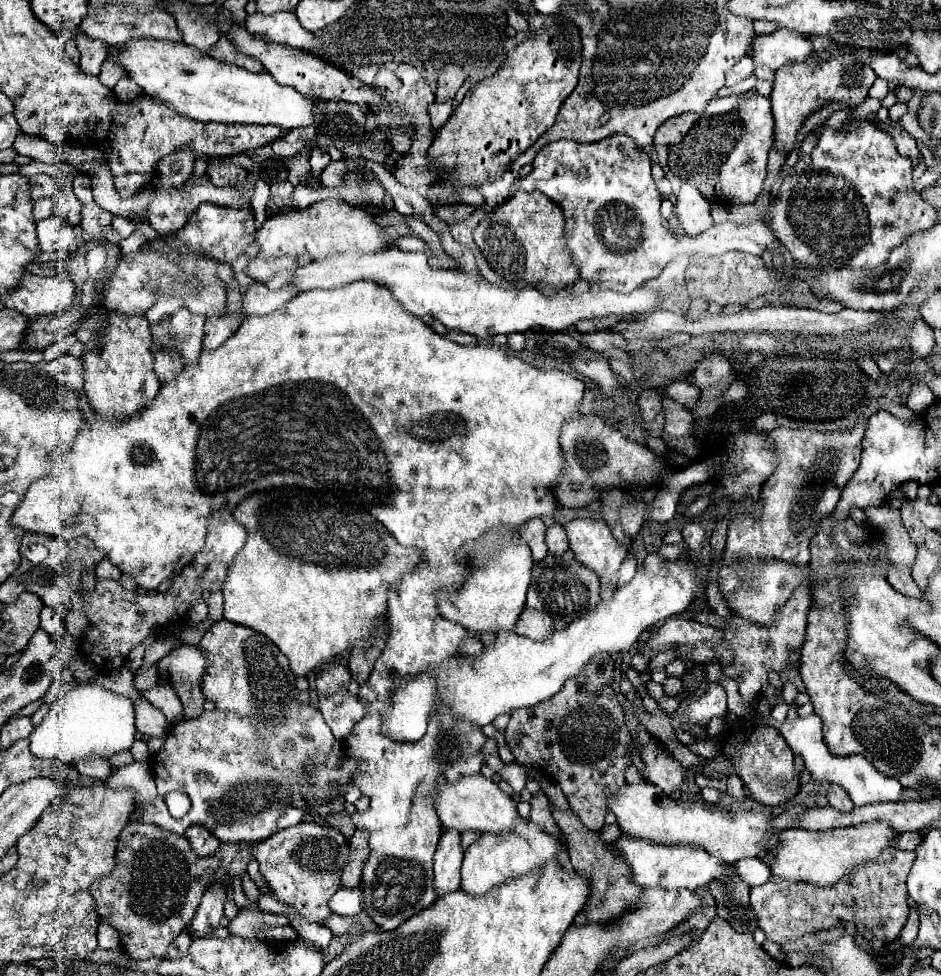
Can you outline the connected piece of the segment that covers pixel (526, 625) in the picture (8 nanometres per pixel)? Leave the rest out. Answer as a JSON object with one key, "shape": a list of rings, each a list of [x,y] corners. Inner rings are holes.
{"shape":[[[525,609],[513,629],[513,633],[531,637],[531,639],[545,639],[553,631],[553,619],[543,611]]]}

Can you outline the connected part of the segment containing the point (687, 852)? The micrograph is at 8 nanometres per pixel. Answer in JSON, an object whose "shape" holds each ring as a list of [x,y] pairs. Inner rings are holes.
{"shape":[[[621,837],[615,847],[623,853],[623,857],[629,861],[633,879],[641,887],[665,887],[665,889],[691,889],[703,887],[711,881],[721,881],[725,885],[731,885],[733,877],[737,877],[737,869],[733,863],[725,863],[723,859],[707,853],[703,847],[697,845],[663,845],[653,843],[647,839],[635,839],[635,837]]]}

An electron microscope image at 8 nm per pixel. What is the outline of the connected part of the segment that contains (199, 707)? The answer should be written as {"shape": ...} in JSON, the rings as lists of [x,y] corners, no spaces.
{"shape":[[[181,685],[179,691],[177,691],[183,707],[185,707],[185,719],[197,719],[201,717],[203,713],[203,705],[205,705],[205,697],[201,693],[199,687],[187,687],[187,685]]]}

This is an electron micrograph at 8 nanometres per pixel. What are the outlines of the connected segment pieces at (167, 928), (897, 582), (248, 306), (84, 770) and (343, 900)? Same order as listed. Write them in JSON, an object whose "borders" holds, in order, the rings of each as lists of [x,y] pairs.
{"borders":[[[[129,821],[127,827],[121,831],[119,841],[117,841],[117,865],[113,871],[103,877],[99,883],[93,883],[89,887],[93,899],[95,899],[95,909],[101,921],[109,923],[111,927],[117,929],[121,947],[131,959],[151,959],[151,957],[165,957],[167,947],[171,941],[189,925],[193,919],[197,905],[201,903],[201,889],[205,891],[209,883],[213,881],[215,871],[219,869],[217,857],[211,859],[199,859],[185,837],[179,835],[167,835],[165,831],[159,831],[155,825],[145,825],[139,821]]],[[[891,565],[891,567],[889,567],[889,573],[887,573],[887,581],[891,583],[893,589],[897,589],[899,593],[903,593],[903,595],[907,595],[907,597],[915,597],[915,599],[921,597],[921,589],[919,589],[917,583],[913,581],[909,569]]],[[[253,281],[245,293],[243,309],[247,315],[267,315],[297,295],[299,295],[299,291],[291,285],[285,285],[285,287],[273,291],[267,285]]],[[[95,755],[95,757],[85,757],[85,759],[77,761],[75,767],[77,767],[77,771],[79,771],[81,775],[87,775],[87,777],[91,777],[91,779],[101,779],[101,781],[105,781],[105,779],[111,775],[111,765],[109,765],[109,761],[103,759],[103,757],[97,757],[97,755]]],[[[339,889],[333,897],[331,897],[331,903],[329,903],[329,909],[331,913],[337,913],[341,917],[355,917],[359,911],[361,911],[361,889]]]]}

